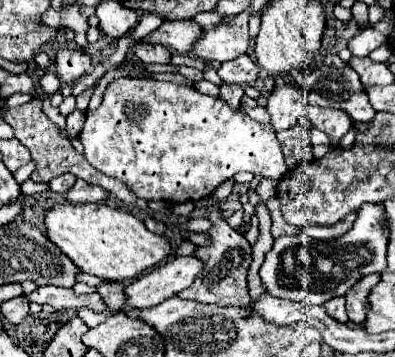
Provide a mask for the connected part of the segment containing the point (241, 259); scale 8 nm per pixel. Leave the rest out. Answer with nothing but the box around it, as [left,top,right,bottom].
[178,210,252,306]

